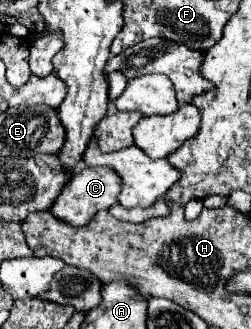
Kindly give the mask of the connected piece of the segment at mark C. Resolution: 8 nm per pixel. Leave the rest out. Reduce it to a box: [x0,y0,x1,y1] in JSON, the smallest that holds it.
[50,166,122,226]

